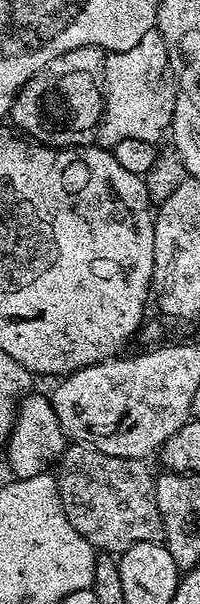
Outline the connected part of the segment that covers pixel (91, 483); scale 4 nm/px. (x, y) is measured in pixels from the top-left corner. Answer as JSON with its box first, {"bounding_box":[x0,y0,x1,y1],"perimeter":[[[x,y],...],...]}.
{"bounding_box":[62,443,165,553],"perimeter":[[[81,443],[66,456],[62,466],[62,498],[66,504],[66,517],[73,519],[74,526],[82,534],[80,537],[93,540],[95,552],[121,553],[137,543],[162,543],[165,540],[164,521],[160,505],[156,505],[155,472],[150,472],[141,459],[98,455],[95,451],[86,451]]]}

